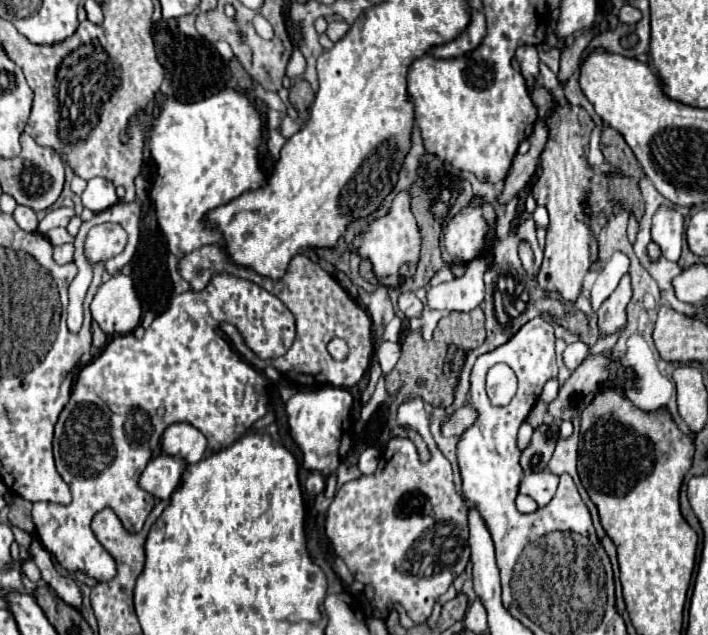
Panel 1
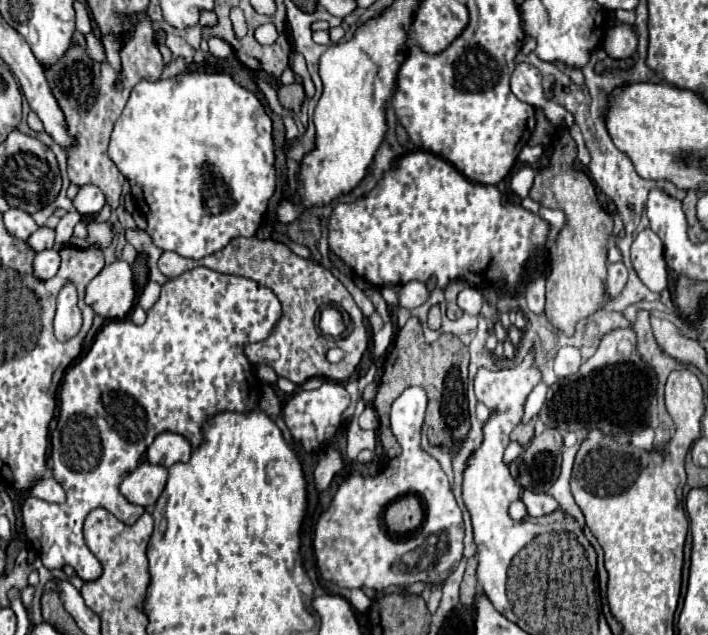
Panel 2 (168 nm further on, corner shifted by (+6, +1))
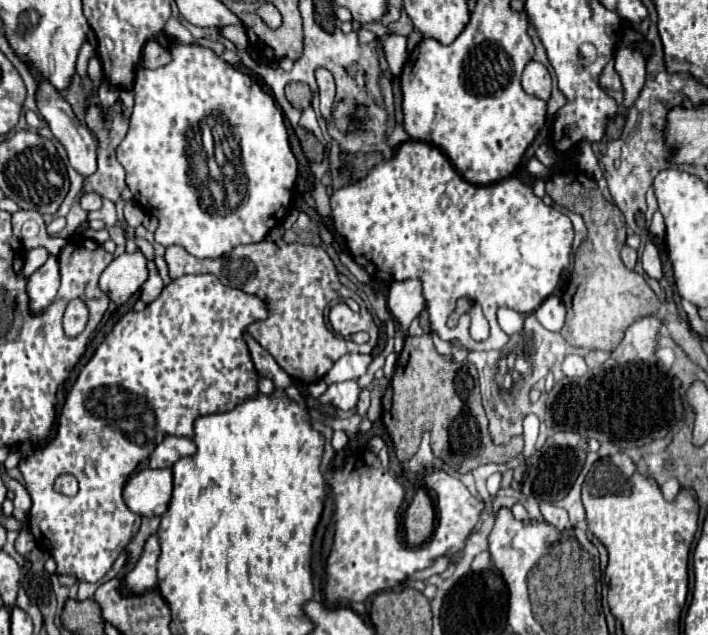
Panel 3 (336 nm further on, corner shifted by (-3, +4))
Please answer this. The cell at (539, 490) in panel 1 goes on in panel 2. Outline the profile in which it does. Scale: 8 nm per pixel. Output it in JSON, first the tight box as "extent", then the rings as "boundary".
{"extent":[522,490,558,516],"boundary":[[[532,490],[522,492],[522,502],[526,504],[526,510],[530,516],[544,516],[558,508],[558,502],[550,494],[538,494]]]}

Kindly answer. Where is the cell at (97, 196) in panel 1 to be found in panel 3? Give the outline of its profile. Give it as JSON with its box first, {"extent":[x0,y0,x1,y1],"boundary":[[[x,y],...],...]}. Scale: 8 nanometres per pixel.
{"extent":[81,193,101,213],"boundary":[[[83,193],[81,197],[81,207],[89,213],[89,211],[95,211],[95,209],[101,209],[101,197],[97,193]]]}

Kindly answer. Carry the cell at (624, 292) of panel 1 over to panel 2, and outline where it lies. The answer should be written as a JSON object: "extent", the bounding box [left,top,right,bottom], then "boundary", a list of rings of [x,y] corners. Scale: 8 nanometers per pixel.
{"extent":[606,262,628,300],"boundary":[[[622,262],[616,264],[608,264],[608,278],[606,278],[606,298],[614,300],[620,296],[624,284],[628,278],[628,270]]]}

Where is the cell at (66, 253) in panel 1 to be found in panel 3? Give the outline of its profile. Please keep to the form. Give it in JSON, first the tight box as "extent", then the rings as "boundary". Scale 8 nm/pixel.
{"extent":[27,255,59,315],"boundary":[[[51,255],[47,263],[35,271],[27,281],[27,297],[29,297],[29,313],[39,315],[43,313],[57,295],[59,289],[59,265],[57,257]]]}

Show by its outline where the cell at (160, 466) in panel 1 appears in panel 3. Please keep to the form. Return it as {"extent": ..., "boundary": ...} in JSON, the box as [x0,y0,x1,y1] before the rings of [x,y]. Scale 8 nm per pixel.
{"extent":[123,469,173,517],"boundary":[[[141,469],[123,489],[127,507],[141,517],[161,517],[171,501],[173,473],[171,469]]]}

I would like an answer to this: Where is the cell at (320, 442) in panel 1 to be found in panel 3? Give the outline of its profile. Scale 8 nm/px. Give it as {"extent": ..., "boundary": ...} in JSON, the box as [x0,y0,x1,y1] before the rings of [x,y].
{"extent":[319,381,361,411],"boundary":[[[343,381],[343,383],[329,385],[329,389],[319,397],[319,401],[339,407],[343,411],[349,411],[357,407],[359,393],[361,393],[361,387],[357,385],[357,381]]]}

